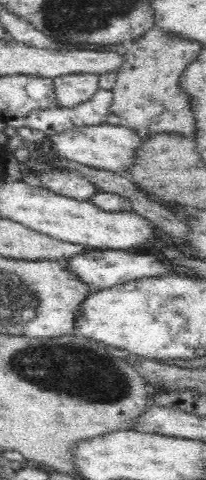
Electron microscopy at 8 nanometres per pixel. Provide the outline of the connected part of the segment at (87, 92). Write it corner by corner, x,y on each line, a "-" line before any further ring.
63,74
52,78
55,87
55,104
72,109
87,102
99,90
98,74

